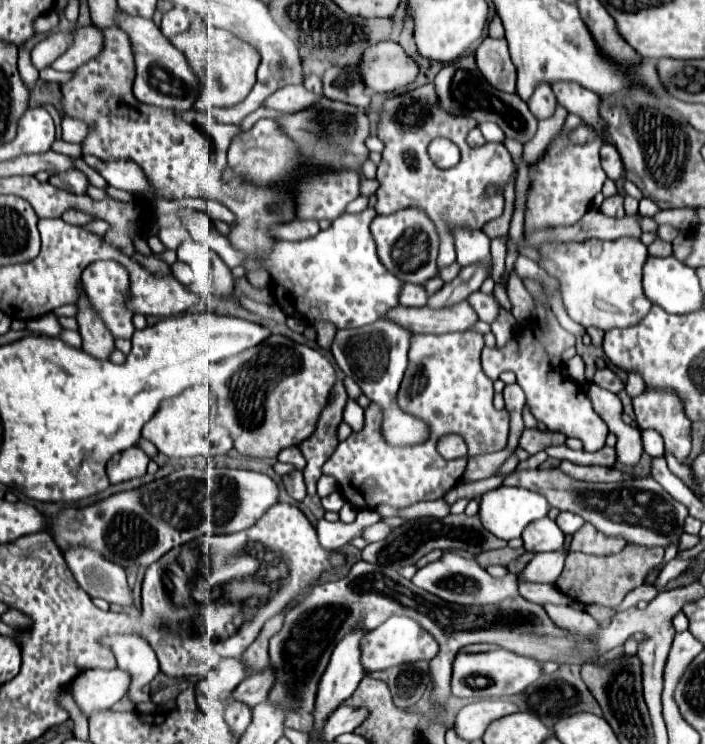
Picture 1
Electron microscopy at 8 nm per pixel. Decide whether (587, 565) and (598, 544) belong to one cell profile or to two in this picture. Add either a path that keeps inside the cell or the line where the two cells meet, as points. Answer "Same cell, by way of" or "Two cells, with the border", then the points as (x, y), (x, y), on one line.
Two cells, with the border (569, 551), (582, 552), (583, 554), (593, 556), (612, 556), (621, 552), (628, 543)

